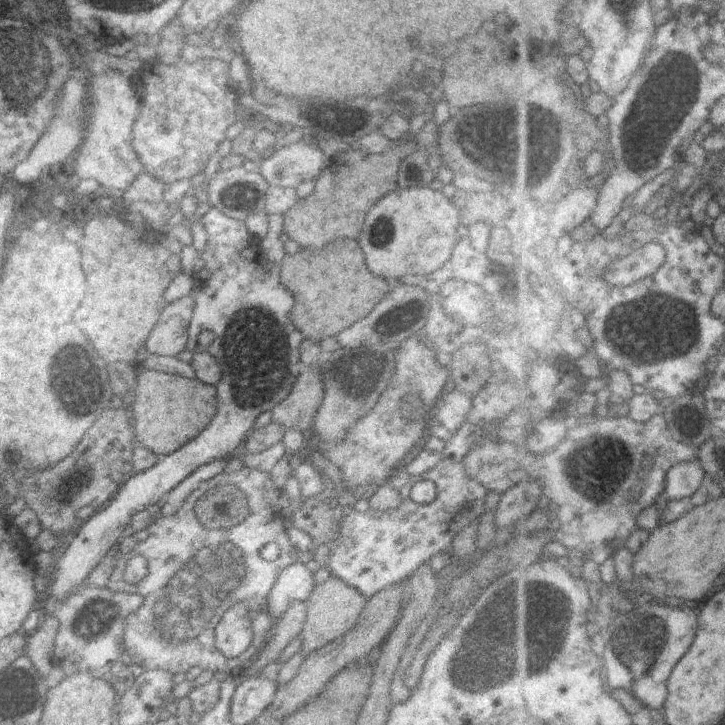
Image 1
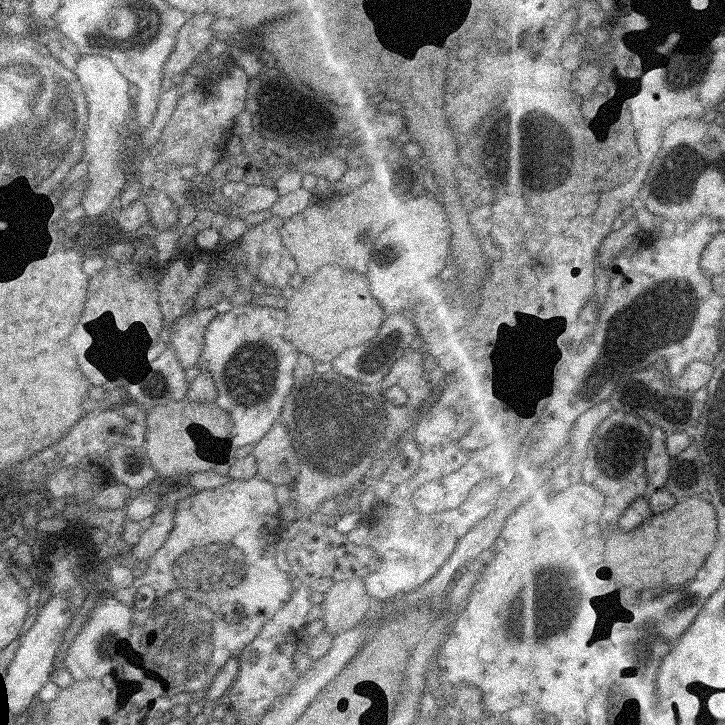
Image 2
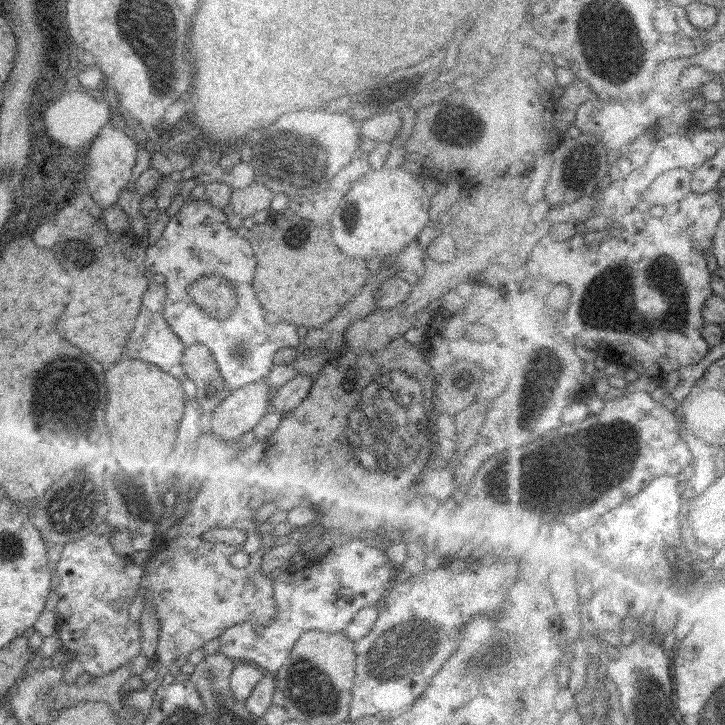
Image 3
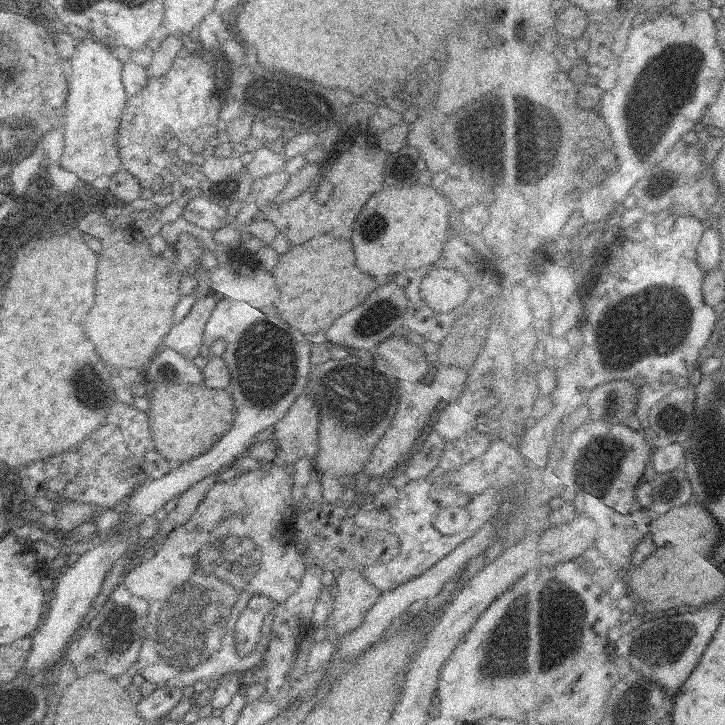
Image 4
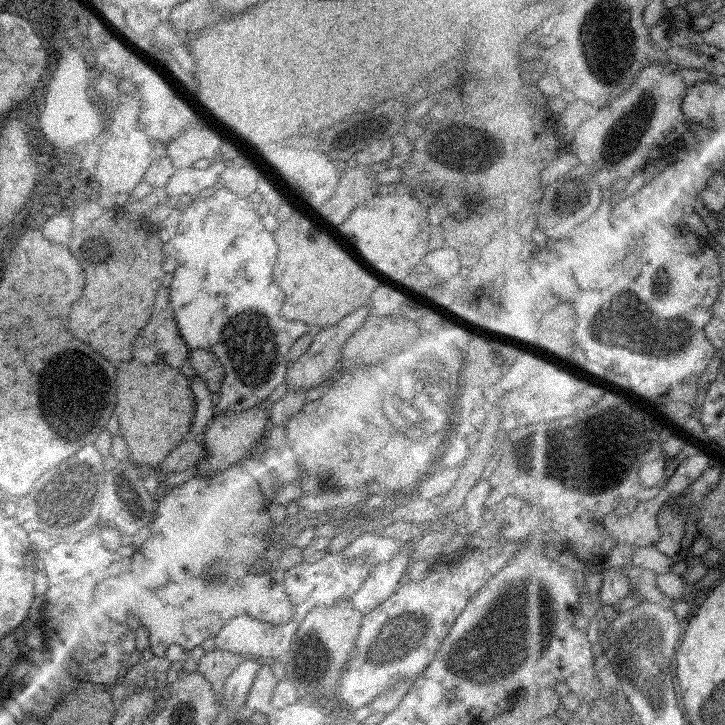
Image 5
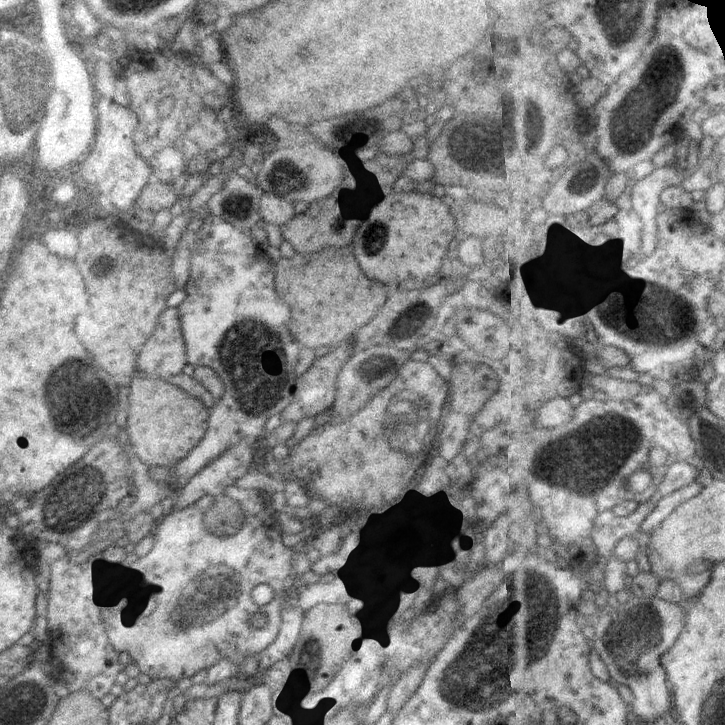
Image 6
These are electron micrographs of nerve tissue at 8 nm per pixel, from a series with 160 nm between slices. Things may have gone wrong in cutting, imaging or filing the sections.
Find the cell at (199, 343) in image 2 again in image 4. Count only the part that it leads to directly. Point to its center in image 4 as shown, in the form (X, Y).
(186, 338)

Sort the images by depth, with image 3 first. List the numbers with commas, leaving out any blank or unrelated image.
3, 5, 6, 1, 4, 2

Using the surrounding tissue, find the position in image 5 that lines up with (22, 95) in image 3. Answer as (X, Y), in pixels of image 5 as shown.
(31, 93)

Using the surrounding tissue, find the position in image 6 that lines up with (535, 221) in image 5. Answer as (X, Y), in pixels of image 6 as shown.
(547, 195)

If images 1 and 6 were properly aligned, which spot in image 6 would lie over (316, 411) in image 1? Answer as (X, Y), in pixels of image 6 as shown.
(317, 422)

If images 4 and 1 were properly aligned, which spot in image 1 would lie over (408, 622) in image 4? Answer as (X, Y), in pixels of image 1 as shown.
(396, 615)

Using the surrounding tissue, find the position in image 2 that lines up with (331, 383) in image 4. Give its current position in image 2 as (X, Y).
(319, 395)

